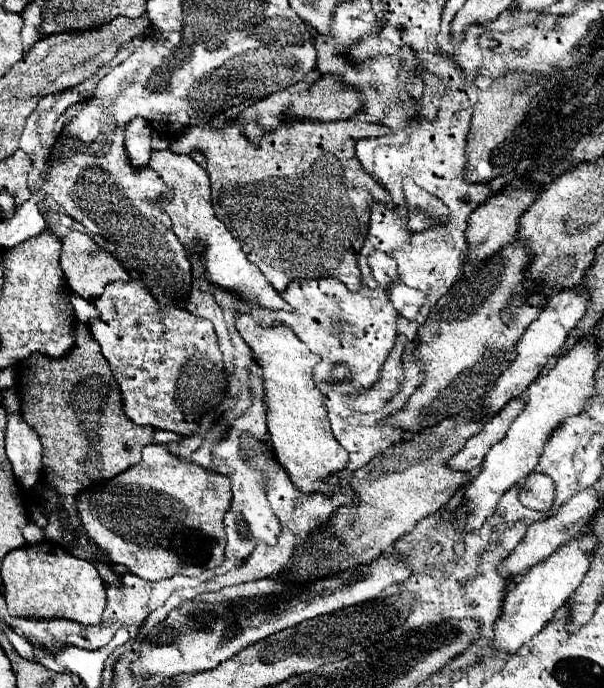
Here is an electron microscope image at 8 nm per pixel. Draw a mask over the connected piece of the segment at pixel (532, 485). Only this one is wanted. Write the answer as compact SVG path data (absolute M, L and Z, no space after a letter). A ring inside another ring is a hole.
M533 471L529 473L529 477L521 483L521 491L519 491L519 501L521 505L529 507L529 509L537 509L537 511L549 511L553 505L553 481L539 473Z

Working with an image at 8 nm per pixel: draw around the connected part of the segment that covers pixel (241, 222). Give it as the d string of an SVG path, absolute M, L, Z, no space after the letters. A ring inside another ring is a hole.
M217 115L213 119L213 127L187 127L183 135L177 133L177 137L171 137L169 149L179 155L191 153L193 149L205 153L217 219L227 225L239 241L245 257L259 267L277 291L285 289L293 277L337 277L347 285L347 289L357 291L361 289L357 255L367 235L369 201L377 199L391 205L391 197L357 161L355 141L387 133L391 133L391 129L385 125L355 119L331 123L299 121L267 133L259 145L253 145L245 139L239 119L225 119L223 115Z

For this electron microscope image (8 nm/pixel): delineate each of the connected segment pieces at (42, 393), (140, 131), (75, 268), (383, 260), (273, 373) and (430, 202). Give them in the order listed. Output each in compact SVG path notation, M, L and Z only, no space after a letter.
M83 323L75 325L75 347L61 359L49 359L47 355L35 353L19 361L13 369L17 371L15 391L21 395L21 413L41 437L43 478L47 485L63 495L63 509L69 513L71 529L77 531L75 547L65 547L73 551L73 555L93 561L105 583L121 585L113 567L95 555L93 545L79 531L75 495L93 481L111 479L137 465L141 461L141 449L155 443L155 429L151 425L137 425L123 413L119 385L113 379L111 367L99 345L93 341L89 327Z
M131 121L127 135L125 135L125 149L129 153L129 159L133 161L133 167L145 167L151 157L151 125L147 121Z
M71 231L65 239L63 239L63 247L61 247L61 269L67 277L67 283L69 287L79 293L81 297L85 299L93 299L97 295L103 293L103 287L109 283L109 281L127 281L129 279L129 273L125 271L125 267L109 253L105 251L103 247L99 247L97 243L93 243L91 237L83 235L83 233L77 233L77 231Z
M373 251L369 255L369 267L371 267L375 281L381 283L385 289L397 281L397 263L387 253Z
M235 311L235 327L251 347L251 353L261 371L269 441L277 461L285 467L291 481L301 491L329 491L325 487L325 479L347 465L347 451L333 437L327 409L323 405L323 395L313 381L313 367L317 357L313 357L307 345L301 343L301 339L289 329L289 325L261 325L251 315Z
M411 179L403 181L403 195L407 205L407 229L420 232L435 225L437 221L447 221L445 205L417 187Z

